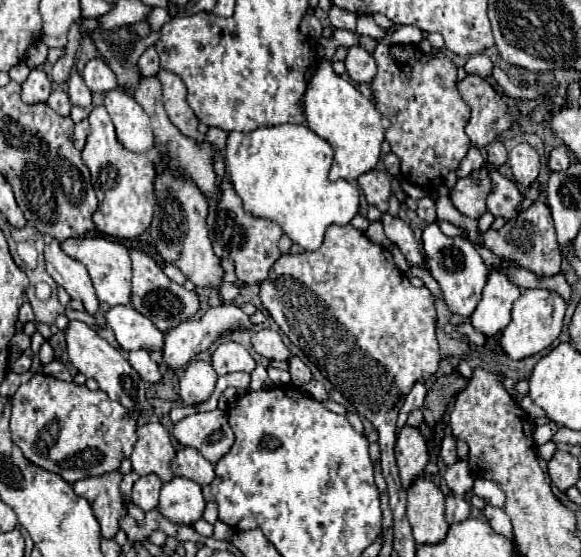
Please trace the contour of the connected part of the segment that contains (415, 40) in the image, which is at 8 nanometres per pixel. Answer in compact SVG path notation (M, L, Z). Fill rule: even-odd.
M400 25L394 33L384 37L386 43L402 43L402 45L418 45L422 41L422 31L418 27Z

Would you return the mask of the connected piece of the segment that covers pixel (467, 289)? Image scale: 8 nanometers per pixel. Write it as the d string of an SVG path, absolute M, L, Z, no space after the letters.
M430 223L422 233L422 251L426 255L428 271L440 285L448 309L462 317L470 317L482 297L482 289L486 285L486 273L488 273L488 267L484 265L474 245L464 237L448 237L440 231L438 223Z

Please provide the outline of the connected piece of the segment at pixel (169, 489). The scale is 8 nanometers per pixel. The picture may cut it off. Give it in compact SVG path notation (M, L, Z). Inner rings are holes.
M174 477L160 489L158 511L180 525L192 525L204 513L204 497L198 483L186 477Z

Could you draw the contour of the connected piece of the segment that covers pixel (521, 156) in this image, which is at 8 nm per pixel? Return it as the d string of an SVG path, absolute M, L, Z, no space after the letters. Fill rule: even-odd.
M528 143L516 145L508 155L508 163L516 183L522 187L528 187L540 173L540 157Z

